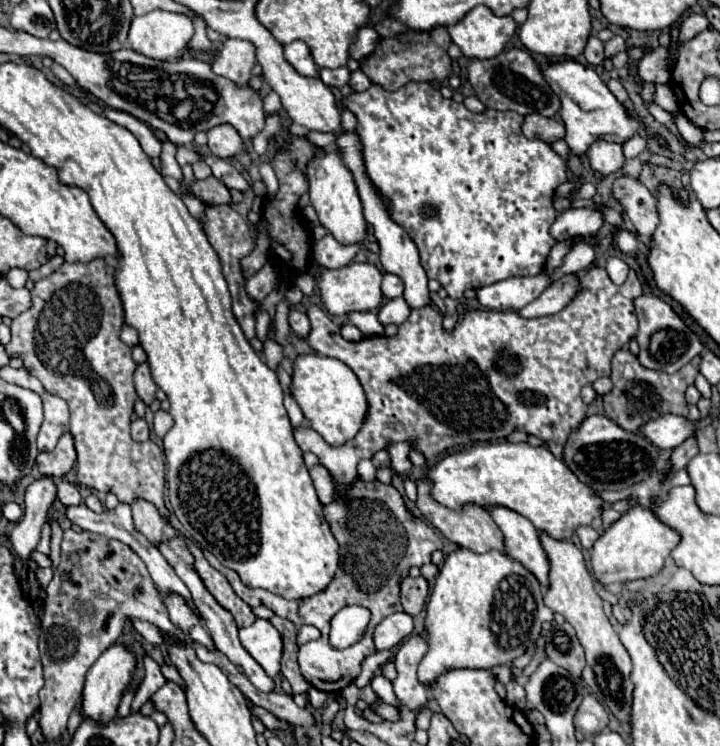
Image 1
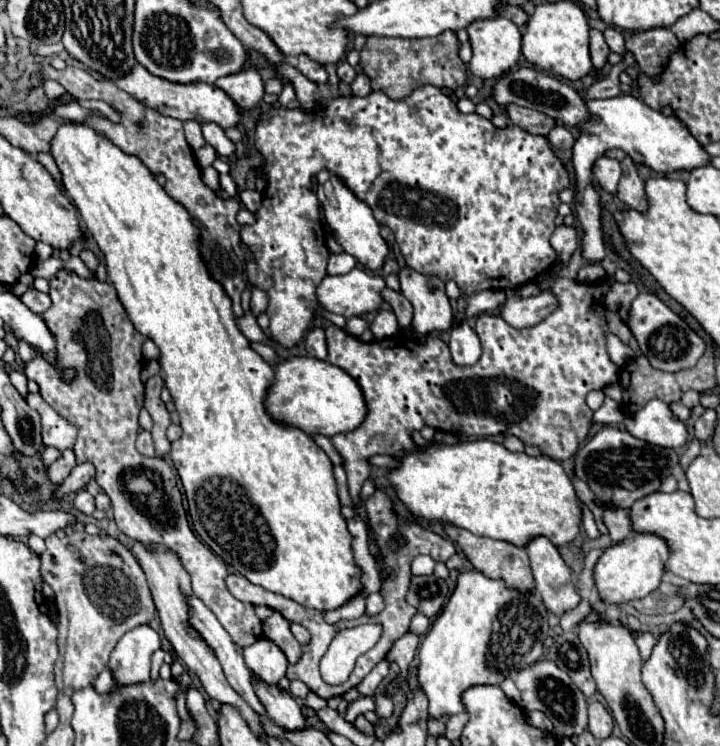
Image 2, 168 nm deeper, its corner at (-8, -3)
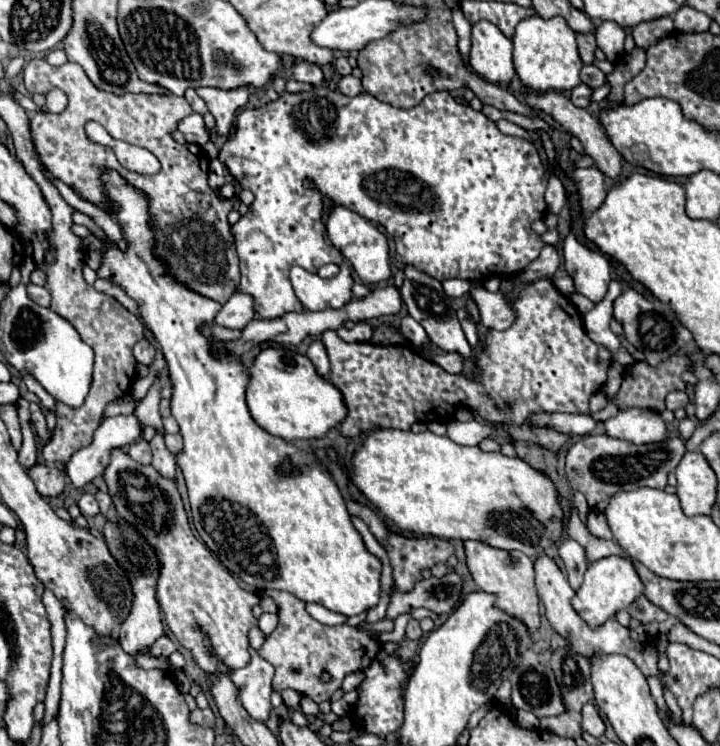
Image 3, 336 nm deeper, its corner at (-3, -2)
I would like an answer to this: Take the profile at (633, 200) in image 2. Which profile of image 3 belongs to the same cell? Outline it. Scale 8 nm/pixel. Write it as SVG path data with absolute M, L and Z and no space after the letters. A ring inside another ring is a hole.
M545 92L545 94L529 94L527 96L527 104L531 108L537 108L537 110L543 110L547 114L551 114L567 132L571 132L573 136L577 136L585 148L585 152L595 160L595 166L607 174L609 178L617 178L619 172L621 172L621 154L615 150L615 146L607 140L601 124L583 108L577 108L571 104L571 100L567 96L563 96L561 92Z

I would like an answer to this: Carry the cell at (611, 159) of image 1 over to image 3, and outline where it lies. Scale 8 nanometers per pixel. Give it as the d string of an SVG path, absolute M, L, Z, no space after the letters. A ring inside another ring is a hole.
M595 166L581 168L581 170L573 172L573 180L575 180L575 186L577 186L583 216L589 216L591 212L595 212L603 204L603 200L607 196L603 178L605 178L603 172Z

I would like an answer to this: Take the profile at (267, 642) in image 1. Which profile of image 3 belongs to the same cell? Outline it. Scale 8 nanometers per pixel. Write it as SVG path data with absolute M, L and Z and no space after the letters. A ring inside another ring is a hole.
M251 650L251 662L245 668L239 668L231 674L233 684L239 690L239 698L243 708L251 714L253 720L267 722L271 714L271 680L273 668L267 660L263 660L255 650Z

